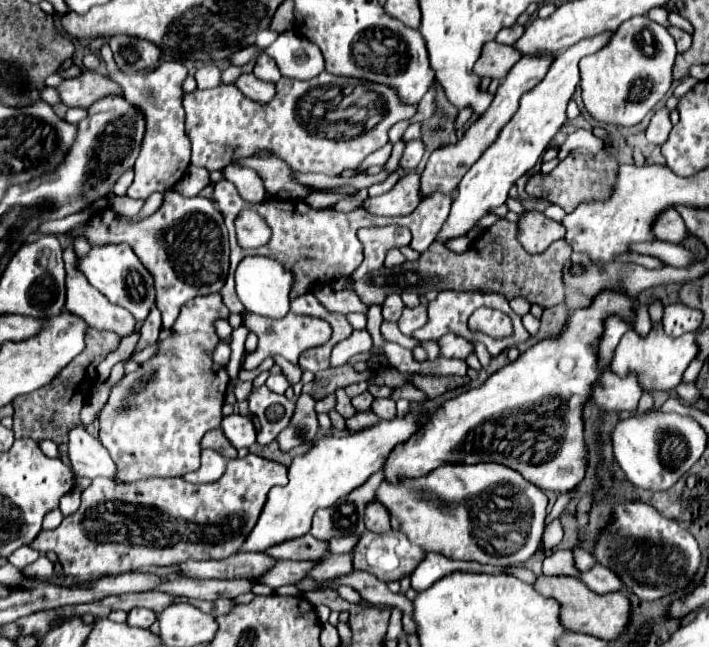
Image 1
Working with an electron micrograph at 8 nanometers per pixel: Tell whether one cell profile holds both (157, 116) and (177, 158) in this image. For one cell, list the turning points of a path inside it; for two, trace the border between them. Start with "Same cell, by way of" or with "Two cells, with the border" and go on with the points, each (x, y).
Same cell, by way of (158, 138), (173, 161)

